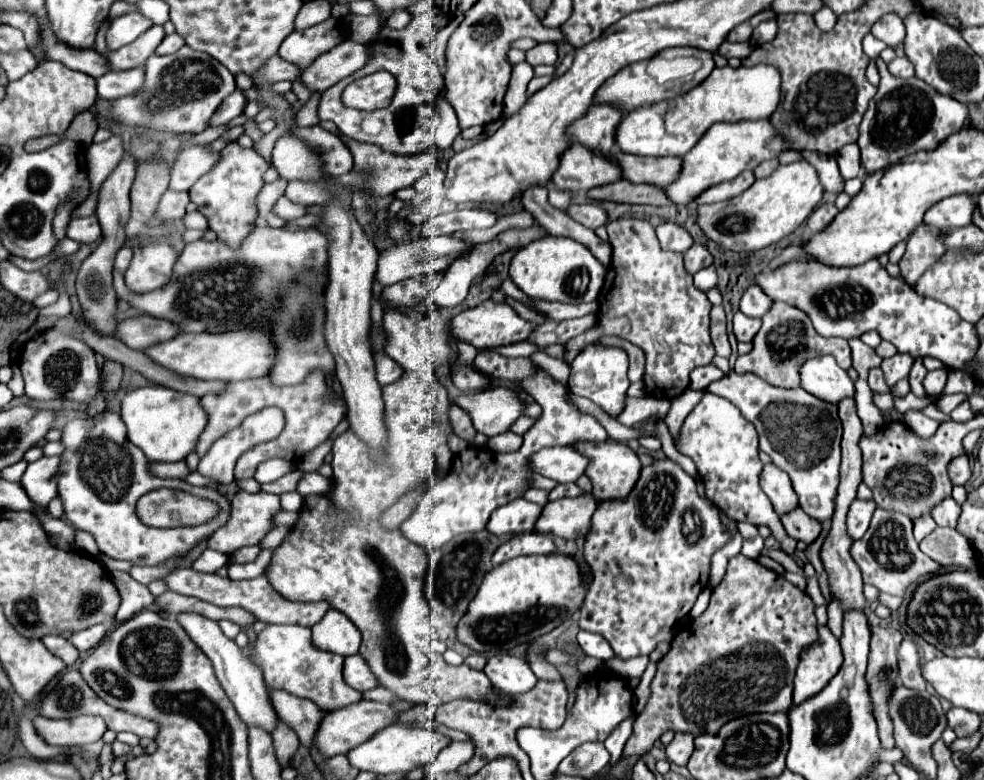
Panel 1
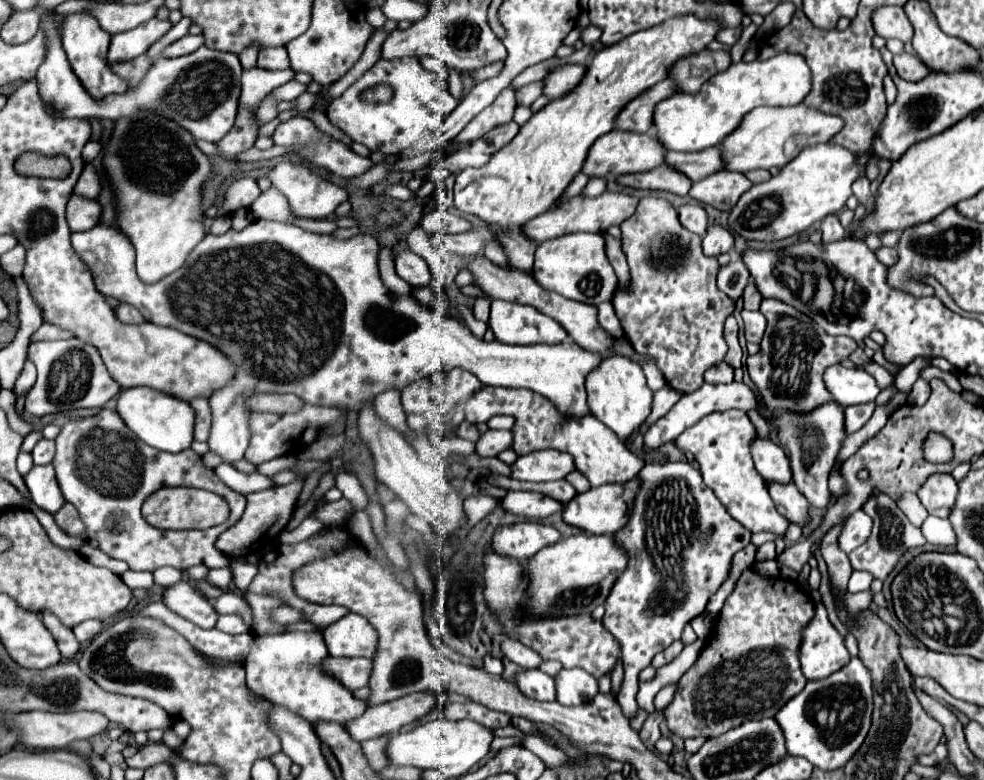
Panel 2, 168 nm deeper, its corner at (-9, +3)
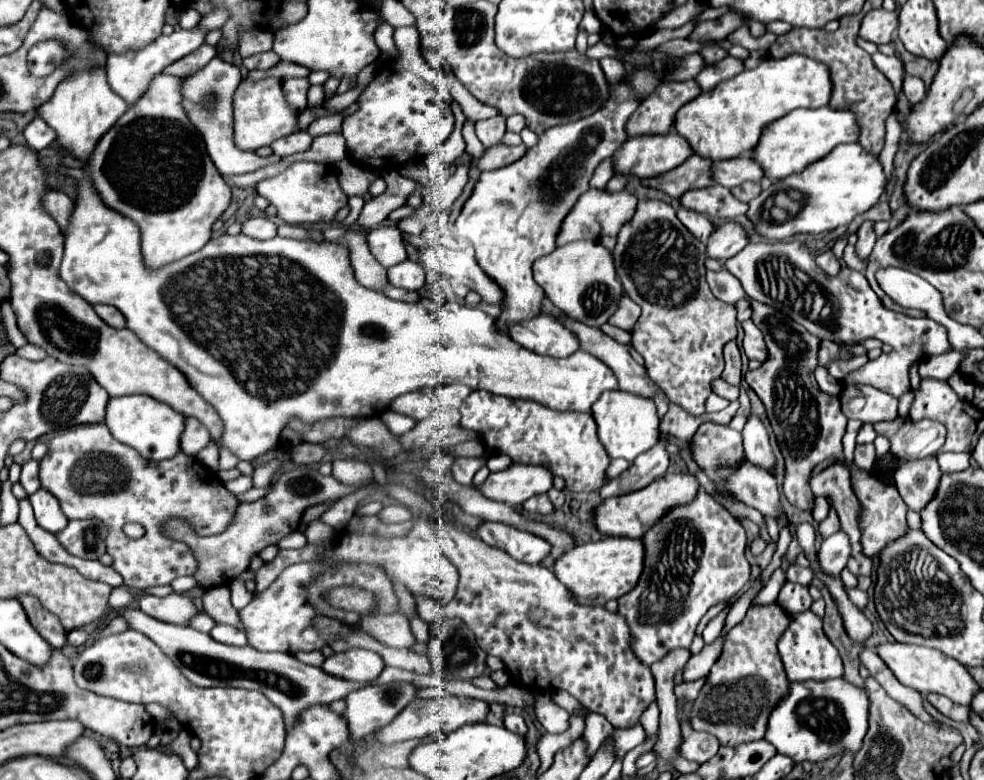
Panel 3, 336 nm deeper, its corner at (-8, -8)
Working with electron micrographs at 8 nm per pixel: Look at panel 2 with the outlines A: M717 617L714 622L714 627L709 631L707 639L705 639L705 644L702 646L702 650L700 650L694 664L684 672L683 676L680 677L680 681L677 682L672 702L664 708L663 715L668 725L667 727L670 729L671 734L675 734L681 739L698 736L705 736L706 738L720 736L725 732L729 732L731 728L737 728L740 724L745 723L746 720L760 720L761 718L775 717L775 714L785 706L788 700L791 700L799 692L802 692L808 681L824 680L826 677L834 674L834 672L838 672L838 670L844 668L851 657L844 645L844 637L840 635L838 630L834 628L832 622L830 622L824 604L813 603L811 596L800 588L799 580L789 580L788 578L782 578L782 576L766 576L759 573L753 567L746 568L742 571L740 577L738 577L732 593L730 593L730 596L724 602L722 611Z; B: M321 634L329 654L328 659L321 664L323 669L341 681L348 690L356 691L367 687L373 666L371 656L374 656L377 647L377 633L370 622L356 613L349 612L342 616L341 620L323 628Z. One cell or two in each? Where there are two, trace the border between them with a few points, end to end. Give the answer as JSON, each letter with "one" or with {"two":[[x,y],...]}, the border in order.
{"A":{"two":[[815,604],[813,617],[802,629],[798,653],[801,672],[808,680]]},"B":{"two":[[329,656],[363,656],[370,659]]}}

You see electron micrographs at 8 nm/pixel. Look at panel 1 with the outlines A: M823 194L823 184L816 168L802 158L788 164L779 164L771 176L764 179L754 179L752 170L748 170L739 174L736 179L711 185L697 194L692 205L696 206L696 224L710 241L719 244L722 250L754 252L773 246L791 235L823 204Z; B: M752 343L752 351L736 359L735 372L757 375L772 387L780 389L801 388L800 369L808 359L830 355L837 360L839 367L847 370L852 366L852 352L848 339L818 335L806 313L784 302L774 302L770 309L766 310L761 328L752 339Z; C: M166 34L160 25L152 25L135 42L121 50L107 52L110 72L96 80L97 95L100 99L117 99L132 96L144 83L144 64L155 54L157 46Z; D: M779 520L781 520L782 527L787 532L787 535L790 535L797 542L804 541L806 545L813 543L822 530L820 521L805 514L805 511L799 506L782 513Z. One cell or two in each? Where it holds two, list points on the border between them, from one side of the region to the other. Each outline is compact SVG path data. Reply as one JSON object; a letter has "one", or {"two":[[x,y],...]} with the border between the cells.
{"A":{"two":[[756,180],[736,196],[696,206]]},"B":"one","C":{"two":[[142,67],[136,66],[128,69],[110,70]]},"D":"one"}

